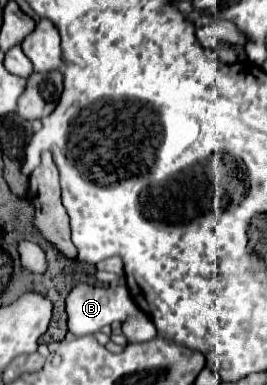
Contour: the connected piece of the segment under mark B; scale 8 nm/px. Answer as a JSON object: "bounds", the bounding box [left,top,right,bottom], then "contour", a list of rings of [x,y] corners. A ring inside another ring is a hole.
{"bounds":[66,284,156,343],"contour":[[[78,284],[66,298],[66,312],[68,312],[68,330],[74,336],[96,334],[98,330],[102,330],[104,326],[110,326],[112,322],[122,324],[123,333],[129,343],[144,342],[156,336],[156,326],[132,302],[128,288],[94,288],[88,284]]]}

